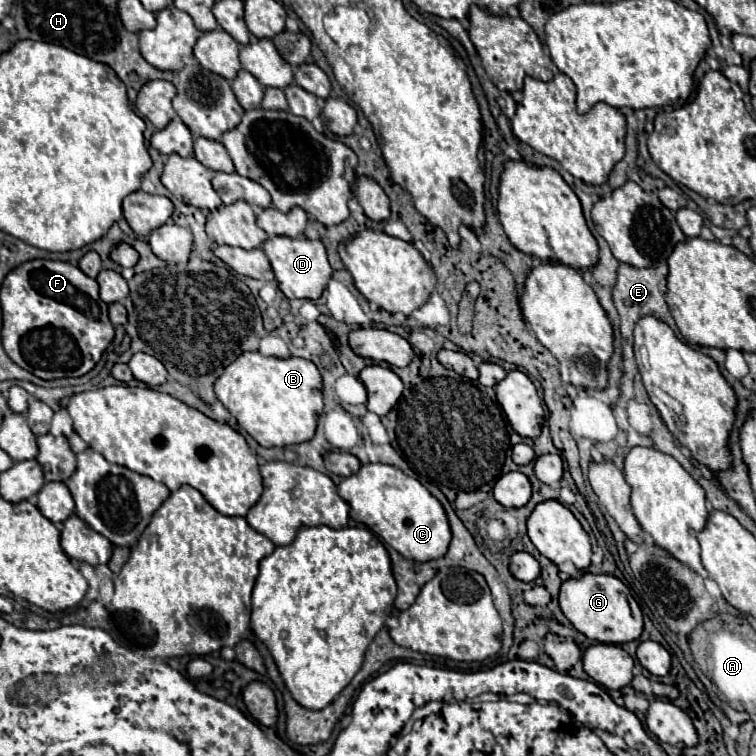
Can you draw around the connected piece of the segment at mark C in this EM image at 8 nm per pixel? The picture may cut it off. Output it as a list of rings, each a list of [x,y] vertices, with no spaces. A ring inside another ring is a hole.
[[[387,463],[363,465],[339,485],[339,495],[349,503],[349,515],[365,523],[377,537],[389,543],[405,559],[425,563],[441,559],[451,543],[451,525],[443,505],[417,479]]]

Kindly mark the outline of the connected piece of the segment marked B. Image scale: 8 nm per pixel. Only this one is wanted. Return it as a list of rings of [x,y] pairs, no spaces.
[[[259,351],[241,353],[231,365],[225,367],[223,375],[215,381],[217,399],[237,419],[239,427],[245,429],[261,447],[285,447],[313,439],[317,419],[323,413],[323,379],[313,361],[303,357],[265,357]]]

